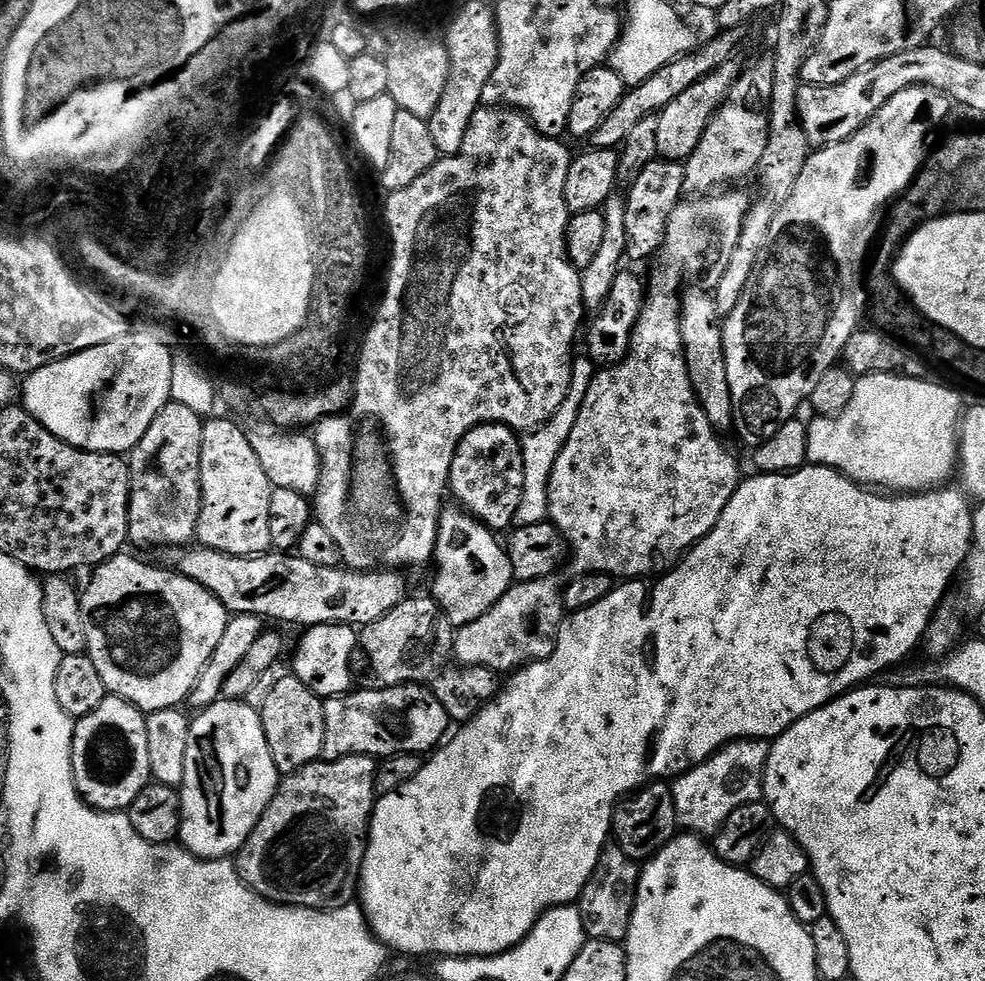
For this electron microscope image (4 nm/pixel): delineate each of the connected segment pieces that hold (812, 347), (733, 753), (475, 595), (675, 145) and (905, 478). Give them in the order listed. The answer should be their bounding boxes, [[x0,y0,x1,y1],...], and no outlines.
[[722,87,954,450],[671,740,771,838],[431,507,514,629],[656,58,742,162],[808,374,962,494]]

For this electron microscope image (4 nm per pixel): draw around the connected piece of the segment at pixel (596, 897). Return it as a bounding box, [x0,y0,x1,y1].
[578,842,641,944]

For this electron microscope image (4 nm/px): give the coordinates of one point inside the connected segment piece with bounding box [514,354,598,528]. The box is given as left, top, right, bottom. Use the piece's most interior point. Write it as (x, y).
(539, 449)

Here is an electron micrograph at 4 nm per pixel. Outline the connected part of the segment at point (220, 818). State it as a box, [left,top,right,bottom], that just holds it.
[179,698,280,860]

